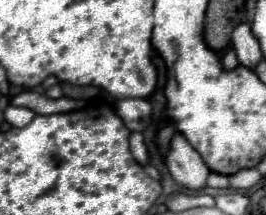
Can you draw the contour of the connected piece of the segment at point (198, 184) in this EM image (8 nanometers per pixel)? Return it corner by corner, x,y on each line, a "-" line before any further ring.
179,134
171,140
171,150
167,154
167,168
173,180
187,190
203,190
207,186
207,176
211,174
201,156

